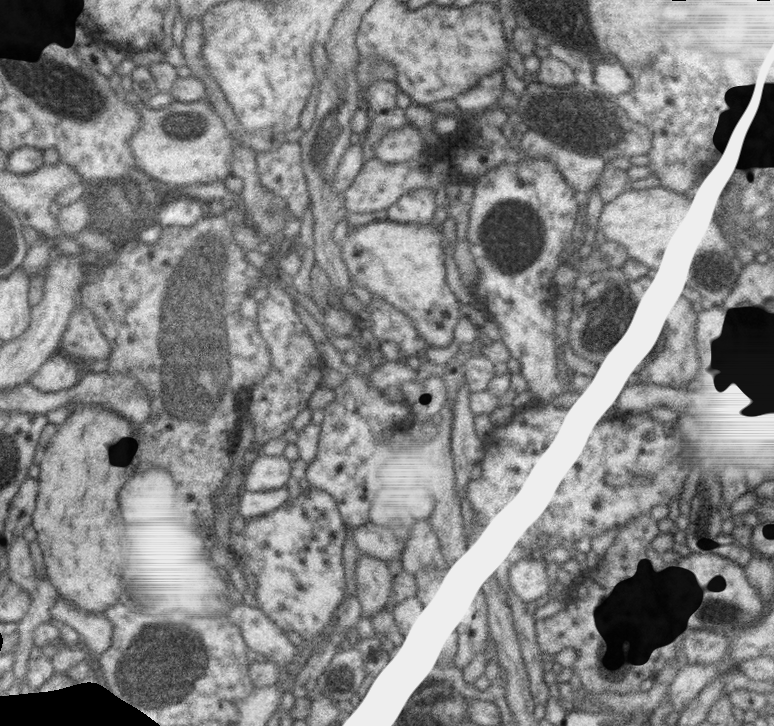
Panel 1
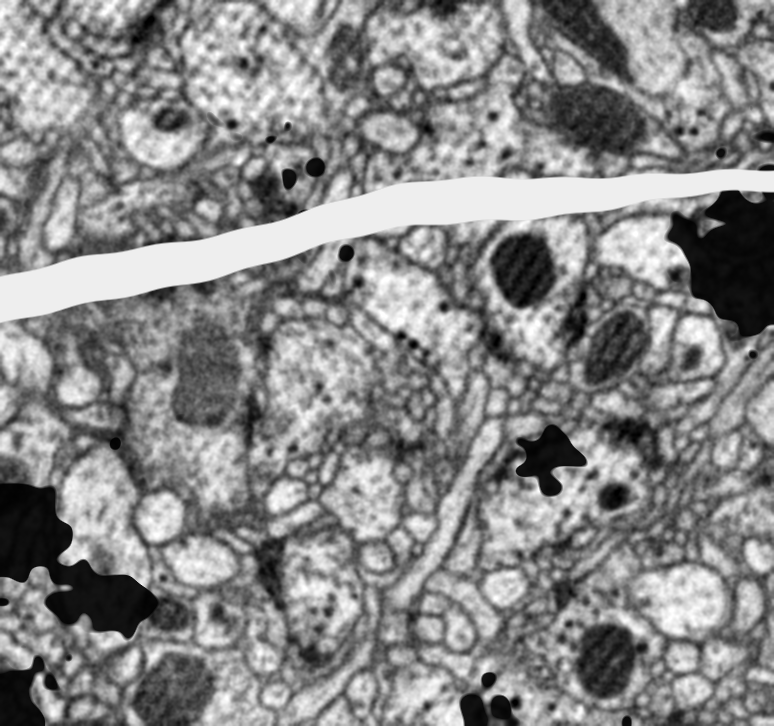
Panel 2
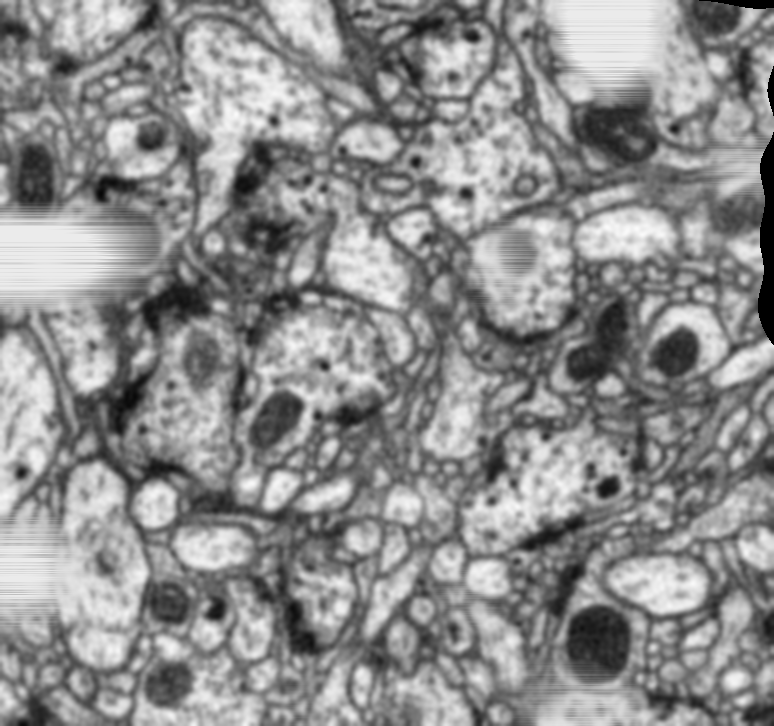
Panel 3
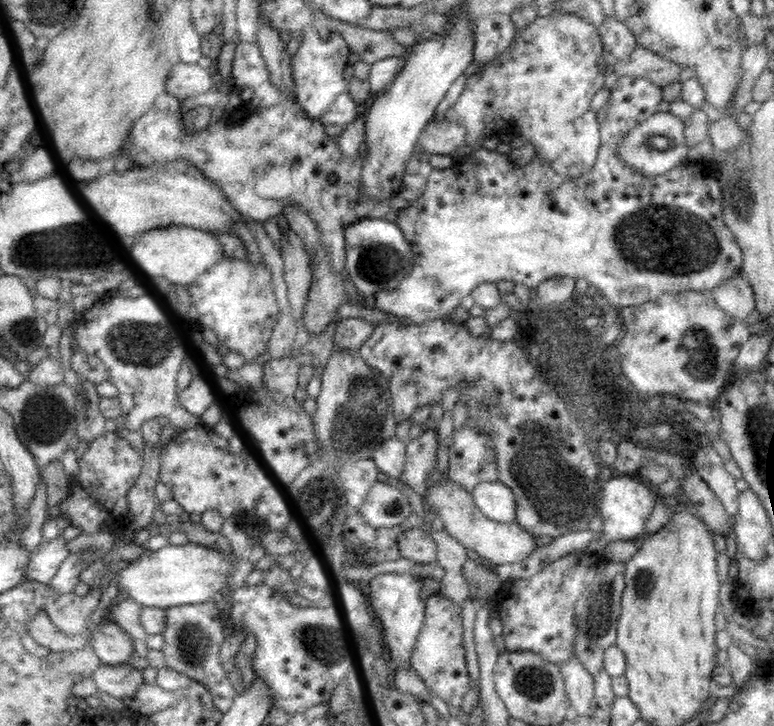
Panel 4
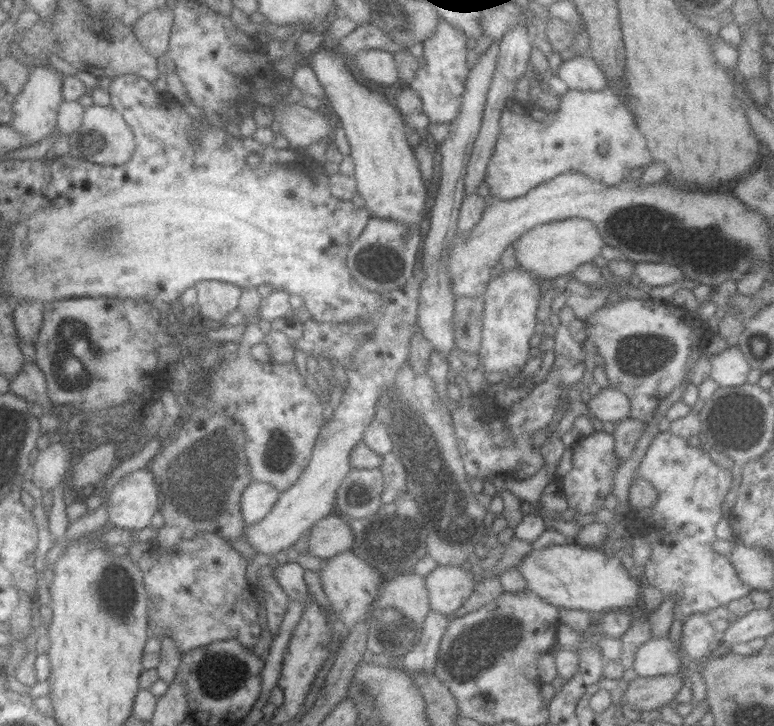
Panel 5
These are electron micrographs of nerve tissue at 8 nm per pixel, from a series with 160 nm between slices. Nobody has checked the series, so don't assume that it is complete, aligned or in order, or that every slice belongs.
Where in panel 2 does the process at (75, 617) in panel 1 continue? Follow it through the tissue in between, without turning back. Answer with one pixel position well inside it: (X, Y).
(127, 667)

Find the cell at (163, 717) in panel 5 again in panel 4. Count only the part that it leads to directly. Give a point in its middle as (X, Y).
(578, 685)

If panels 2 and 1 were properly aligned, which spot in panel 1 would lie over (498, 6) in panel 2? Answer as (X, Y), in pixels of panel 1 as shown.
(483, 13)

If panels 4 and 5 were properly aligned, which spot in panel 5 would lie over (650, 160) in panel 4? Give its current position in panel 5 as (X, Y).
(120, 158)

